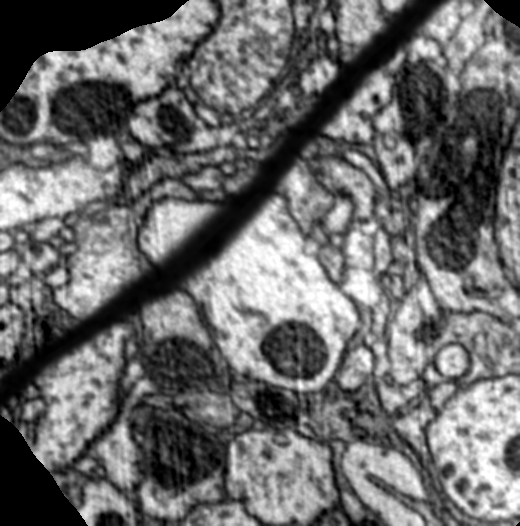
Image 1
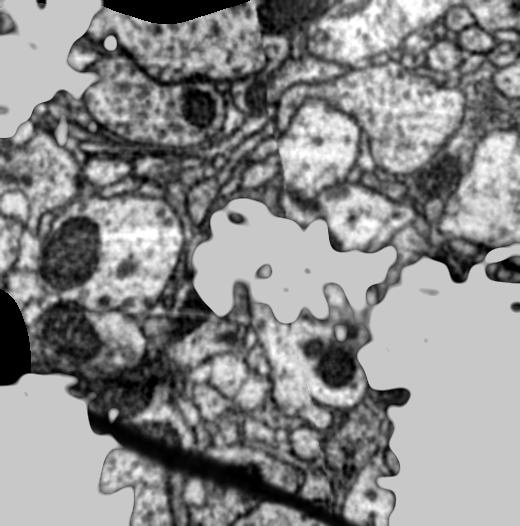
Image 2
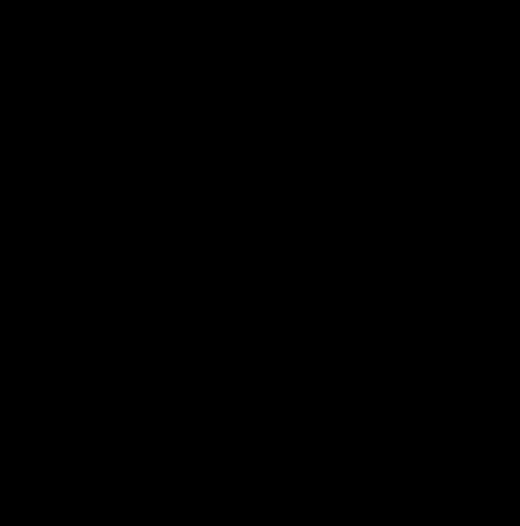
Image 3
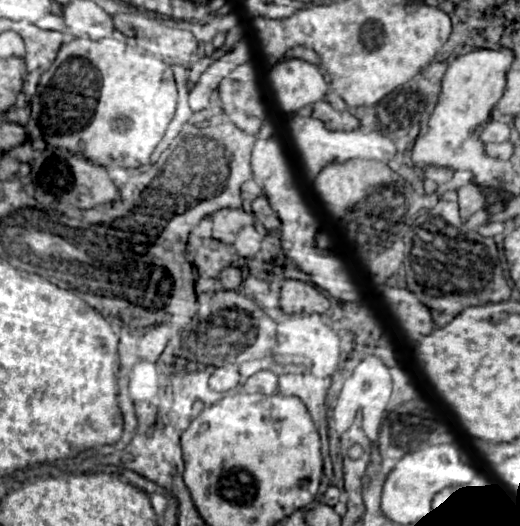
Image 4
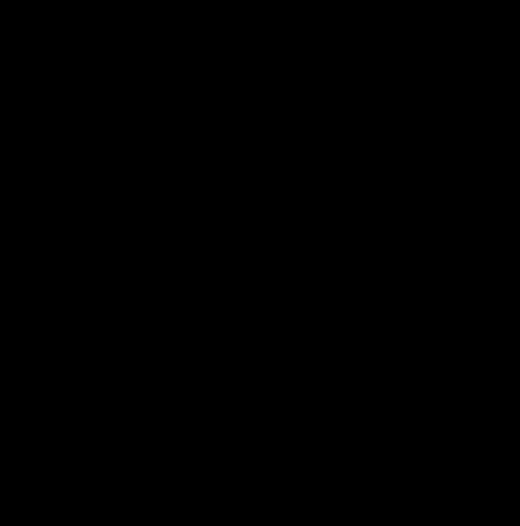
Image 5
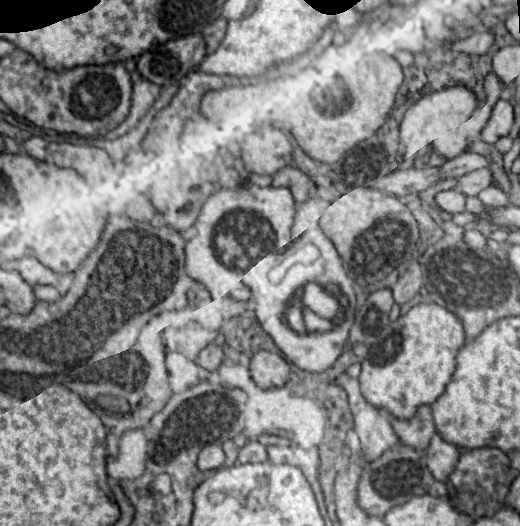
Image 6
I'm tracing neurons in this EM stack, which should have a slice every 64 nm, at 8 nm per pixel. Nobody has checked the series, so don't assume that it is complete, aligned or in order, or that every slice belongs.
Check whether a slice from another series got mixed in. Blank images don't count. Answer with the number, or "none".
none

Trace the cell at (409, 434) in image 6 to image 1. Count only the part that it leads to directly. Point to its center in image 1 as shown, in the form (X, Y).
(336, 524)

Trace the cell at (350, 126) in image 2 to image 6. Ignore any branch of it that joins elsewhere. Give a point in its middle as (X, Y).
(268, 151)

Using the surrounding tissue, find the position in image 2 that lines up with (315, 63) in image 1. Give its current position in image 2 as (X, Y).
(114, 161)

